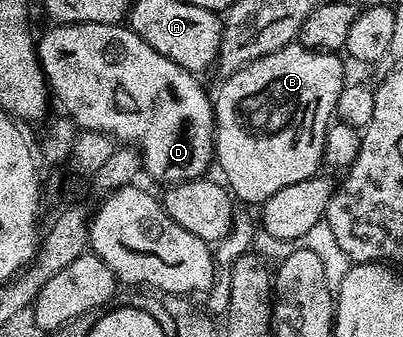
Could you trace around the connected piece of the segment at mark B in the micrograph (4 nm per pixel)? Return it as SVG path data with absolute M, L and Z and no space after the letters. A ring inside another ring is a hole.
M296 42L249 62L222 81L219 93L213 96L215 160L236 201L262 205L277 190L285 190L293 182L305 182L324 167L326 132L336 115L338 98L345 85L345 64L339 58L336 53L317 52Z

